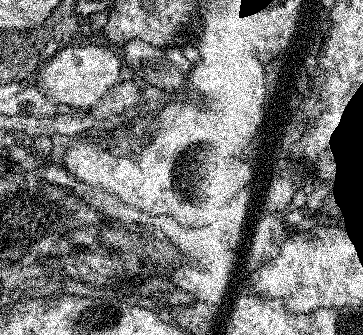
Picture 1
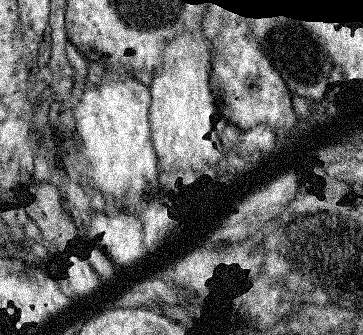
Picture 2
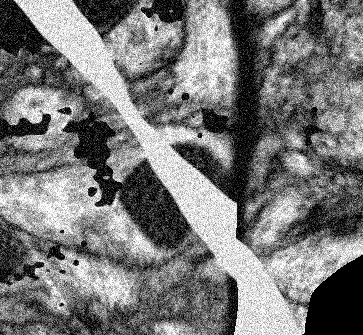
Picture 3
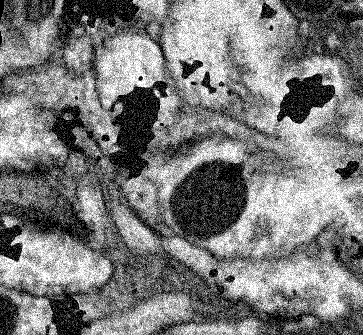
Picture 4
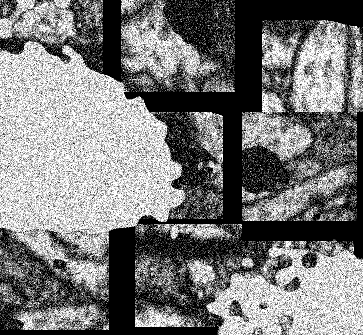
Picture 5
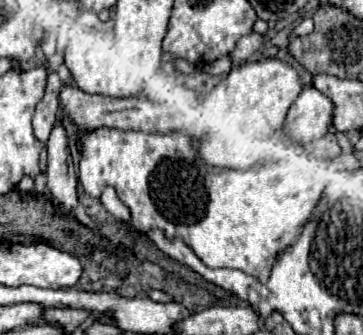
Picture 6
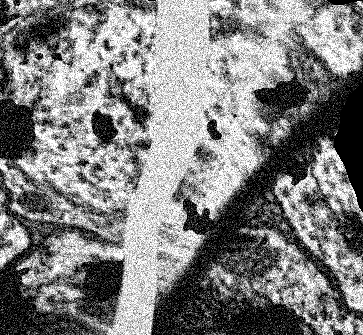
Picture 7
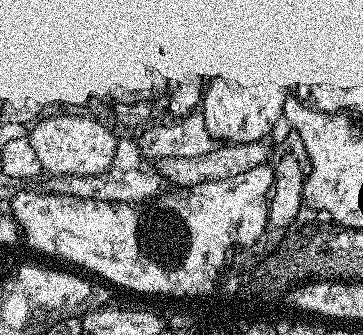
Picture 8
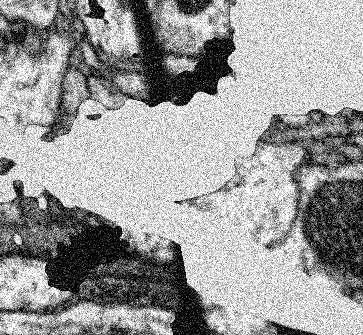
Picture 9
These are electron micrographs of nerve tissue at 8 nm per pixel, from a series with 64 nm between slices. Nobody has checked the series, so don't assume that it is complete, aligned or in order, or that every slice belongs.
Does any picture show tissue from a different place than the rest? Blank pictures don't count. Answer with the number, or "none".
7

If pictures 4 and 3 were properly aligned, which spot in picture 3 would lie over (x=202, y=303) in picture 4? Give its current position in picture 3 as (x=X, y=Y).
(x=149, y=326)

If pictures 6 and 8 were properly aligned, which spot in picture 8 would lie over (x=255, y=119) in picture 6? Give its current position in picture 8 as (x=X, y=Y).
(x=63, y=158)

